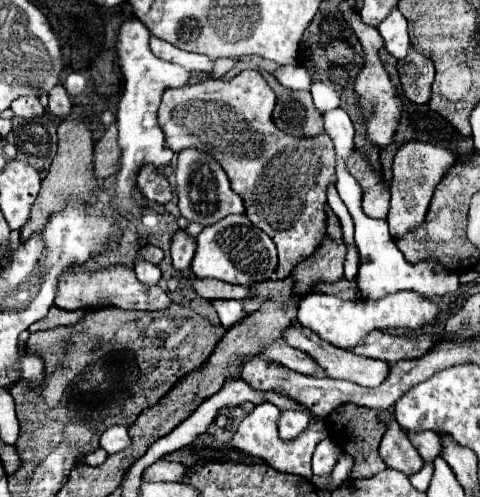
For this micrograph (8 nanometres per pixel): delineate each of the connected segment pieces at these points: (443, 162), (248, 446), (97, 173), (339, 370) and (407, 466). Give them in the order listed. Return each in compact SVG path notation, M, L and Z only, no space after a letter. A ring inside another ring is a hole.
M410 141L398 149L394 157L394 167L392 167L394 177L390 183L390 193L392 193L390 211L386 217L390 225L390 235L394 239L400 239L402 235L416 229L424 221L436 185L444 179L444 175L450 171L454 163L456 163L456 157L448 149L434 147L420 141Z
M262 403L262 405L256 405L252 409L252 413L248 413L236 433L232 435L232 441L220 441L218 437L210 435L210 433L202 433L198 435L194 441L192 441L192 447L198 447L198 449L218 449L218 451L224 451L224 449L234 449L234 451L240 451L244 455L252 455L252 457L260 457L264 459L270 467L274 467L276 471L282 471L282 473L292 473L292 475L300 475L300 477L306 477L306 479L312 479L312 469L310 469L310 461L312 461L312 453L316 449L316 445L326 437L326 429L322 425L320 419L312 419L312 423L308 425L308 429L294 441L282 441L278 437L278 419L280 419L280 409L272 403Z
M110 125L106 133L94 143L94 179L106 179L116 173L116 163L120 157L120 151L116 147L116 125Z
M288 327L284 331L284 339L286 339L286 343L290 347L296 347L296 349L302 349L304 353L308 353L326 371L328 377L346 379L346 381L352 381L352 383L358 383L358 385L364 385L364 387L378 387L386 379L386 375L390 375L390 365L388 363L376 361L376 359L368 359L368 357L360 357L360 355L356 355L352 351L334 347L334 345L326 343L324 339L320 339L310 329L304 329L304 327Z
M380 411L380 421L388 427L380 443L380 457L384 459L384 463L406 475L418 473L424 467L422 457L408 441L408 435L402 431L402 427L396 423L392 411Z

